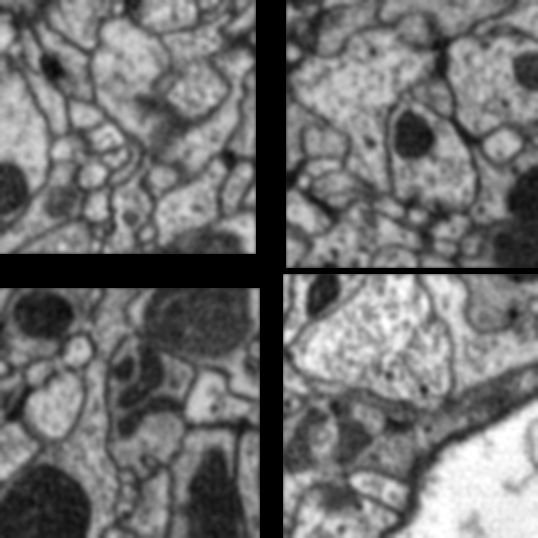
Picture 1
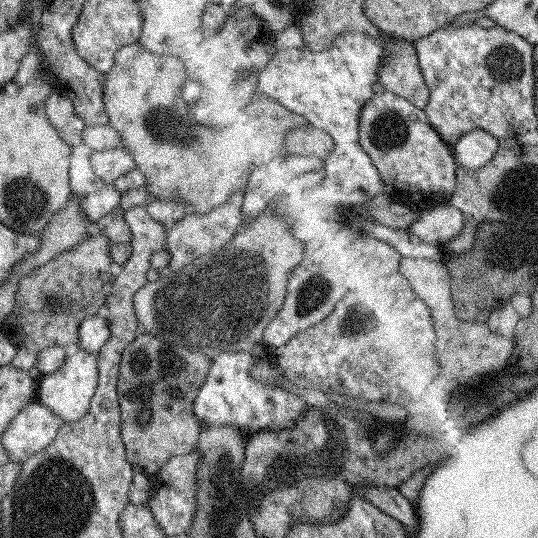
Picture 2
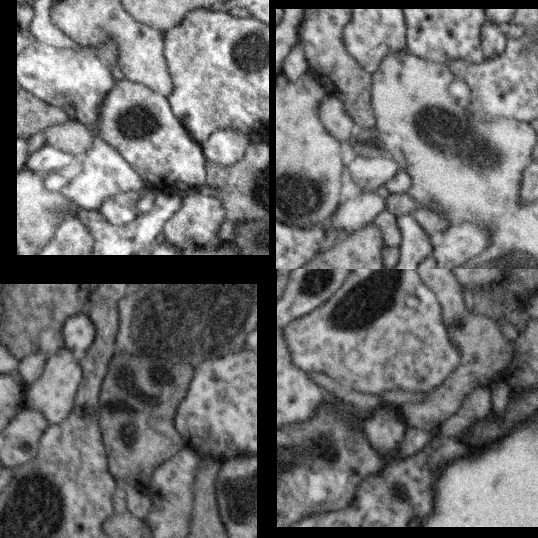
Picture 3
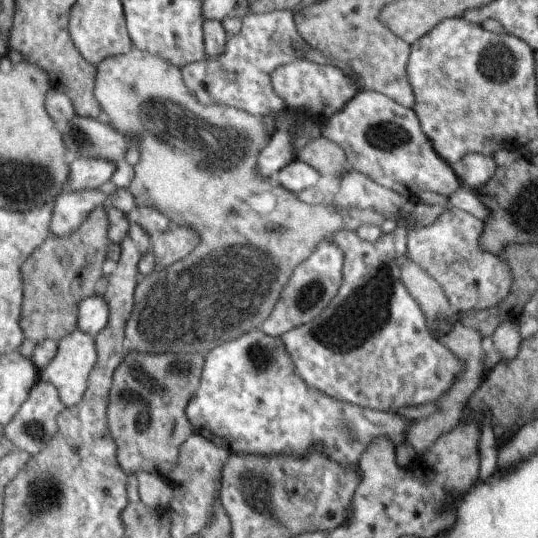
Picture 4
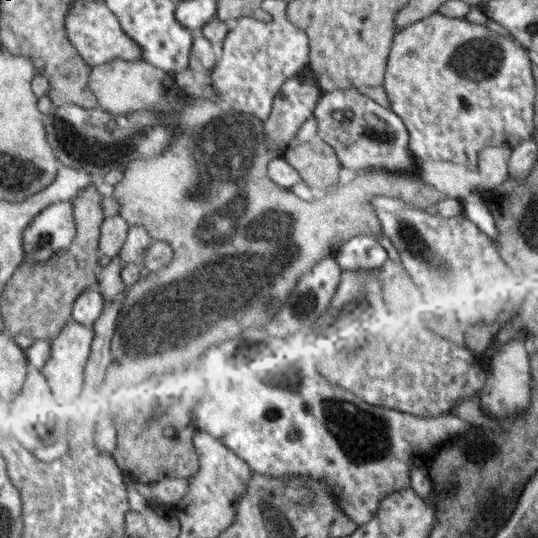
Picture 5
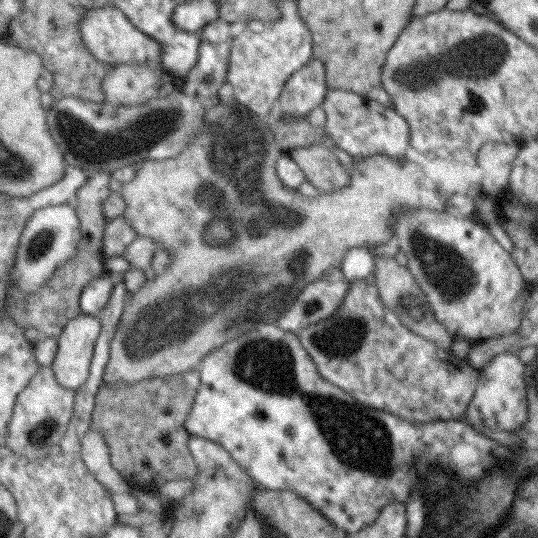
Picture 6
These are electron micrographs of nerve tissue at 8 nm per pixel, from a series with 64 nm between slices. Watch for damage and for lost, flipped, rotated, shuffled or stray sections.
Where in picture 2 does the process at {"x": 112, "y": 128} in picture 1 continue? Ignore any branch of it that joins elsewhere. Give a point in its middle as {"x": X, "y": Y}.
{"x": 108, "y": 165}

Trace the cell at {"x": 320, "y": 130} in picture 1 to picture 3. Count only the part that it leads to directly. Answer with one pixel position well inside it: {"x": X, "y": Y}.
{"x": 74, "y": 138}

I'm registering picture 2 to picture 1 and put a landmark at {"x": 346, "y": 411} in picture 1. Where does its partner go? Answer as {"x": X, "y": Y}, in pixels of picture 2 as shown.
{"x": 336, "y": 412}

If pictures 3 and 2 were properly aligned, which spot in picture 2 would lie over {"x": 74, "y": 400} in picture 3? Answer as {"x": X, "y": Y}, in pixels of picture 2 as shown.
{"x": 91, "y": 392}

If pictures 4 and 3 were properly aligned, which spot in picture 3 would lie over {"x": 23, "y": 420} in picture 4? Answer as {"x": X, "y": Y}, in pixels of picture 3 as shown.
{"x": 10, "y": 434}

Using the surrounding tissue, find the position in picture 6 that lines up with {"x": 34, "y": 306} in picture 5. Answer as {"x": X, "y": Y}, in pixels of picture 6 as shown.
{"x": 41, "y": 305}

